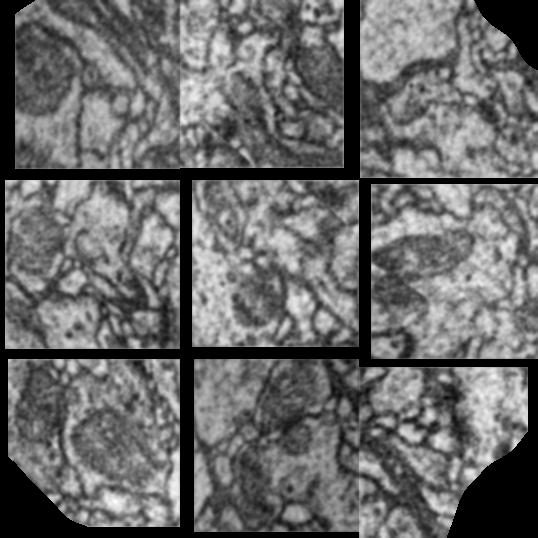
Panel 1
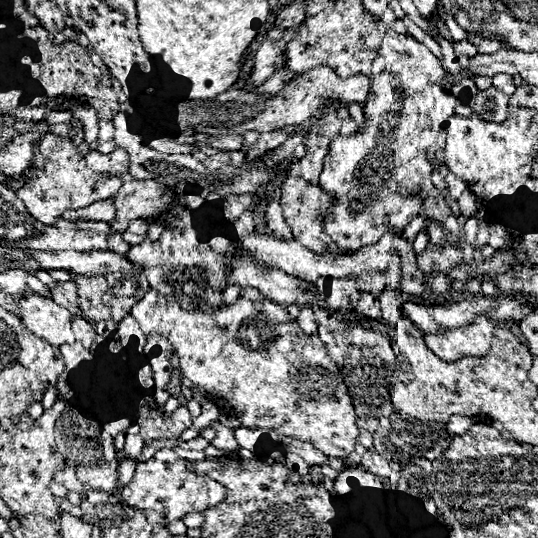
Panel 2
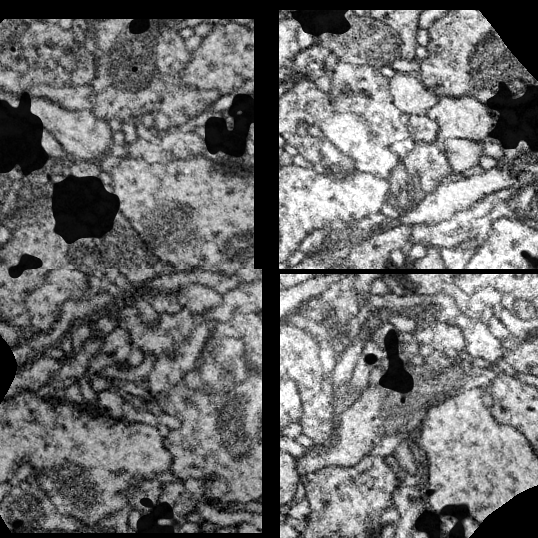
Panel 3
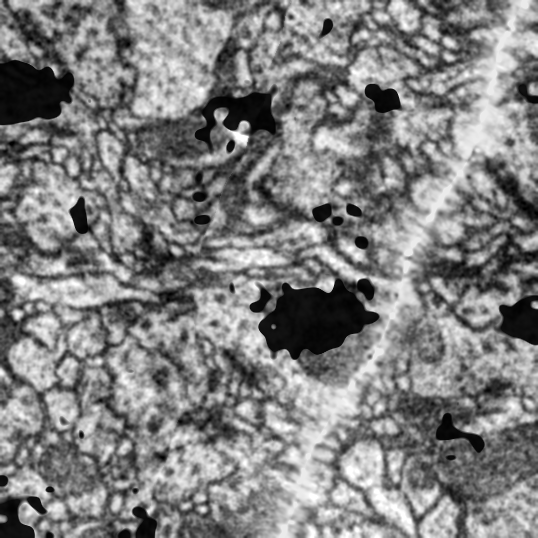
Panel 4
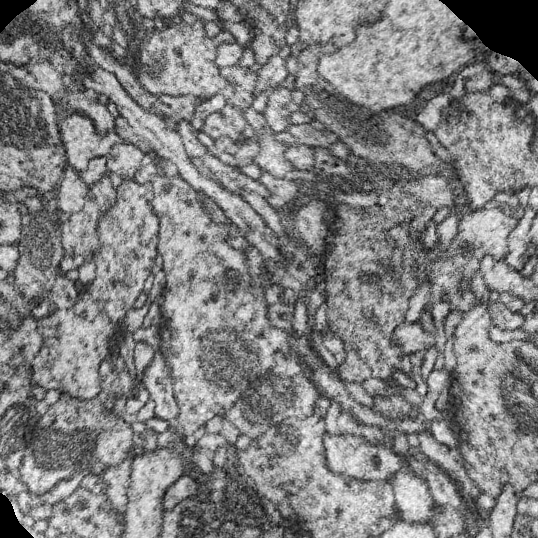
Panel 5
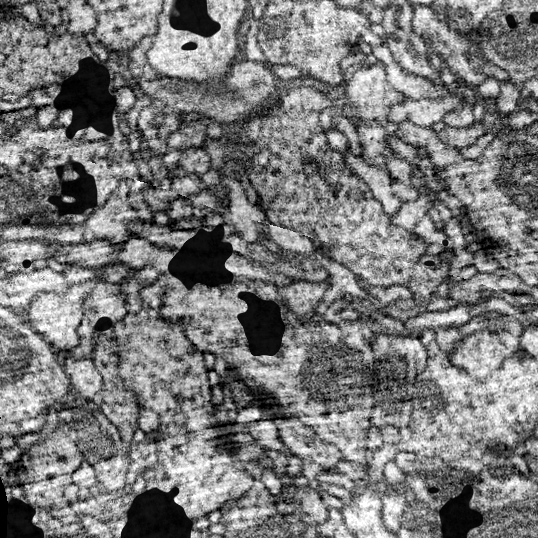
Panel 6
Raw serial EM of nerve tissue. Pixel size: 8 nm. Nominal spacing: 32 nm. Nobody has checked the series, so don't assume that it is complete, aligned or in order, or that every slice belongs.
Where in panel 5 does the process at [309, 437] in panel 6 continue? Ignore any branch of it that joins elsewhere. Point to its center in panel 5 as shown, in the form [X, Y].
[156, 378]

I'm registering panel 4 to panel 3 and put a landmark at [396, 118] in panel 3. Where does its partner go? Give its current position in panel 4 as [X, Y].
[85, 389]

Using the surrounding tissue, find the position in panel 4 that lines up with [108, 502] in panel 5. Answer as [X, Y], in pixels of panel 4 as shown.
[354, 515]

